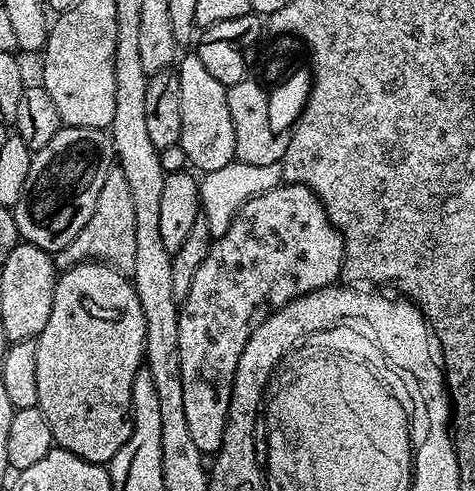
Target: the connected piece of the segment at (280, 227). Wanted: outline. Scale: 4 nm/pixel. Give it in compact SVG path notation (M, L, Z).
M283 181L268 189L268 193L249 199L232 217L228 233L211 242L208 257L204 257L200 269L196 269L192 289L188 289L188 297L181 300L178 309L184 414L192 441L203 456L213 456L222 448L236 365L240 361L240 353L244 353L244 345L248 345L248 337L252 337L255 329L273 311L279 311L296 297L337 284L342 275L343 261L342 236L330 224L328 213L314 191L299 183Z

